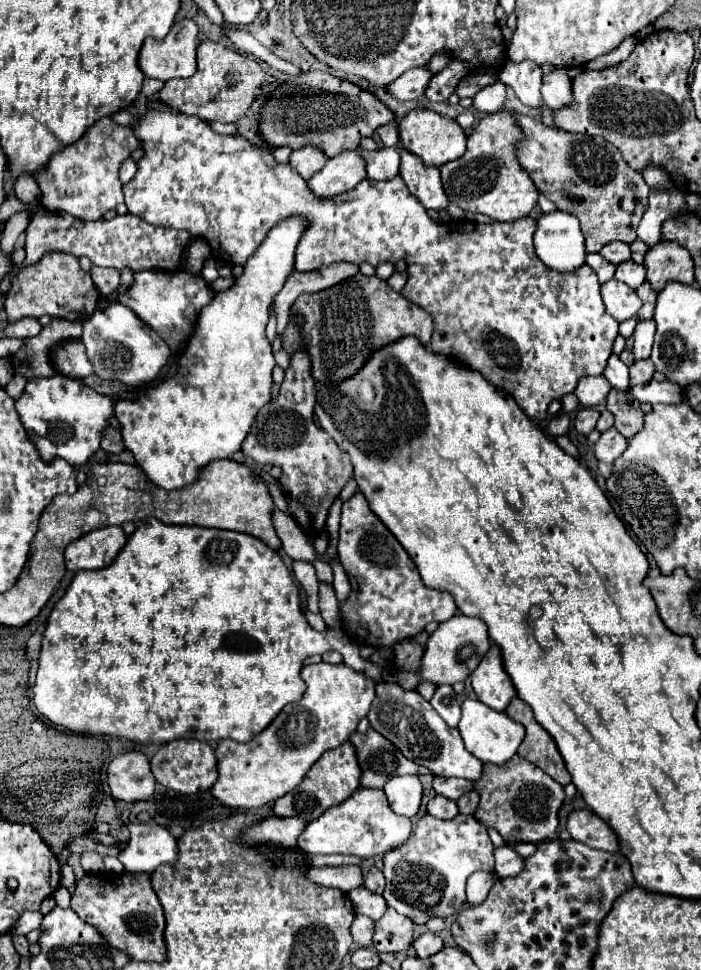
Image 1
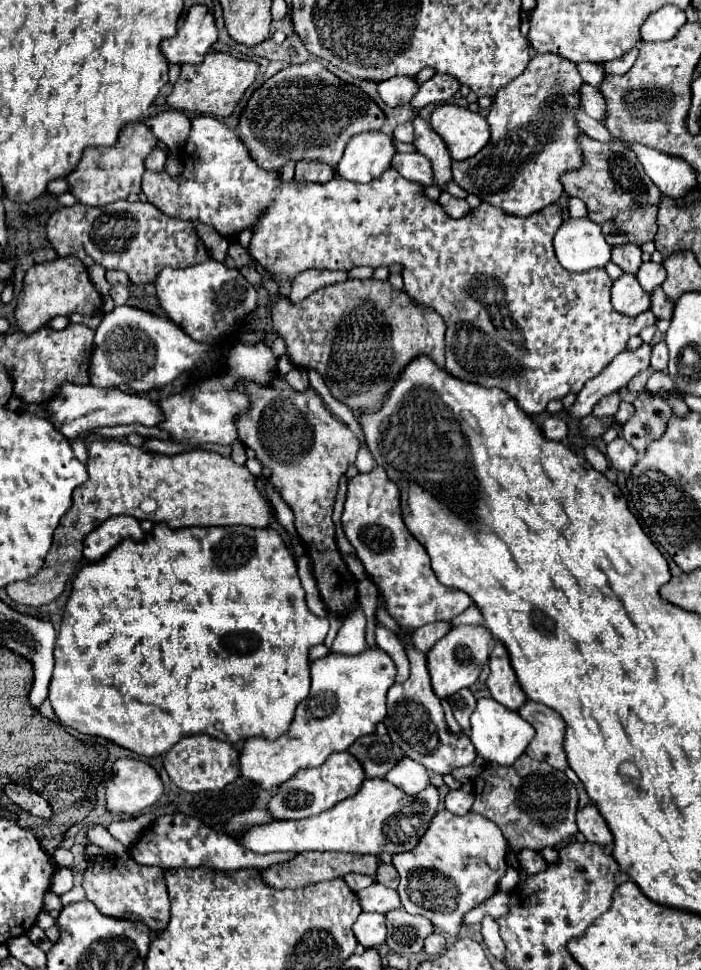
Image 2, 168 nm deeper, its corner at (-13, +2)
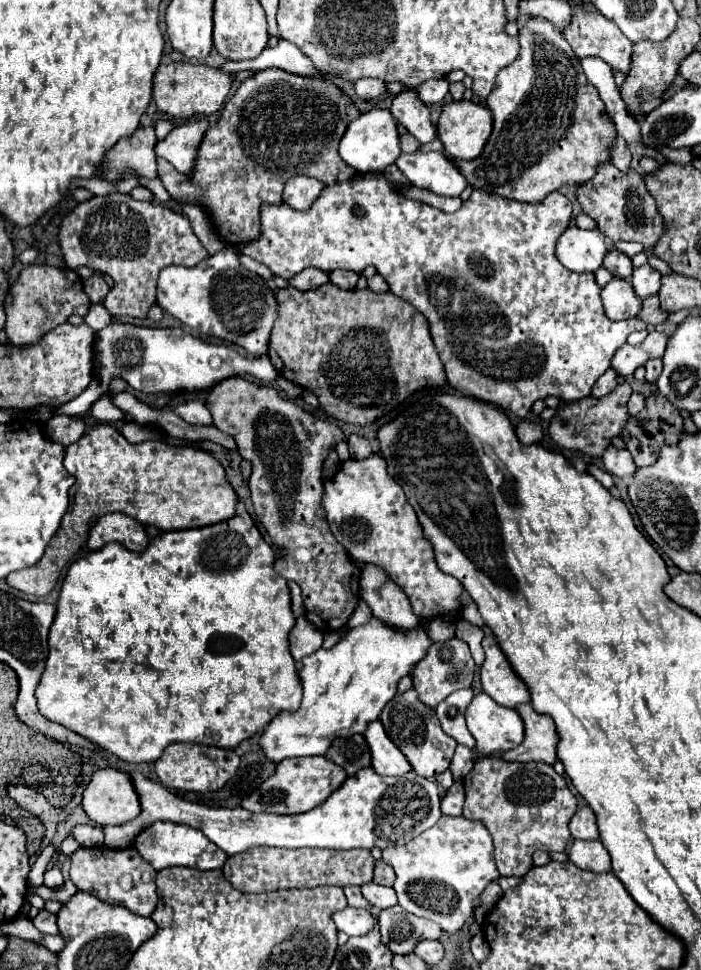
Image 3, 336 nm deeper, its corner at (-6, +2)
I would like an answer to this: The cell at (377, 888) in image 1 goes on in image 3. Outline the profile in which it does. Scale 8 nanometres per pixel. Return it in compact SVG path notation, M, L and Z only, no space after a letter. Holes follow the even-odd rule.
M383 860L375 862L375 878L373 878L375 884L381 884L381 886L393 886L395 882L395 872L389 864L385 864Z

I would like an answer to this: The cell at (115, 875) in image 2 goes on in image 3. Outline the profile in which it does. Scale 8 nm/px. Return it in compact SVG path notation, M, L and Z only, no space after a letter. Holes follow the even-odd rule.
M107 846L79 848L71 856L71 882L77 886L77 890L89 892L107 904L125 906L133 914L141 914L141 916L151 916L151 912L155 910L155 906L159 902L157 892L155 892L155 876L157 876L157 872L153 870L153 866L149 866L149 862L145 862L131 848L125 848L125 850L113 850ZM123 874L129 874L133 878L131 890L121 890L119 876L123 876Z

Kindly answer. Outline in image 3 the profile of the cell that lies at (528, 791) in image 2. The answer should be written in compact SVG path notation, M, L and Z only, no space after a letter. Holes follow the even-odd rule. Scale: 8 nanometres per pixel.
M481 758L475 762L473 770L463 780L465 786L465 806L463 816L481 820L493 836L495 846L495 862L501 876L525 876L531 868L529 856L535 850L545 852L563 852L569 842L569 818L577 810L577 800L569 790L563 776L559 776L553 766L541 762L507 762L503 758Z

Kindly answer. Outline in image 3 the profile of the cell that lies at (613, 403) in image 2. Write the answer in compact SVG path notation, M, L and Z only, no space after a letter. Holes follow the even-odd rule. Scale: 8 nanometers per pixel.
M609 368L609 370L595 382L595 386L593 386L593 390L591 390L591 396L593 396L593 398L603 398L603 396L607 396L609 392L613 392L615 386L617 386L617 374Z

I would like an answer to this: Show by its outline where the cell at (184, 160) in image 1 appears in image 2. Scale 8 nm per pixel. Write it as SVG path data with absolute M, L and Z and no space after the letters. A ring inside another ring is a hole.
M196 116L194 118L194 124L192 124L192 130L190 130L190 138L186 142L186 152L184 152L184 172L180 178L172 178L168 176L166 172L146 172L144 178L142 178L142 192L146 194L148 202L152 202L160 212L168 214L168 216L176 216L176 218L182 218L182 220L192 220L192 218L198 218L202 220L204 224L210 224L214 226L222 236L236 236L238 232L242 232L244 228L248 228L250 224L256 222L256 214L266 210L266 214L260 218L260 222L256 224L256 228L260 226L274 226L274 246L270 248L262 248L258 260L262 266L266 266L274 276L276 276L276 282L280 284L280 292L284 296L290 294L290 278L294 278L296 274L308 270L308 268L328 268L328 270L350 270L354 266L370 266L370 268L378 268L378 266L390 266L390 264L402 264L402 278L404 278L404 290L410 298L414 298L416 302L436 310L444 322L446 322L446 372L452 374L454 378L458 380L466 380L466 382L472 382L472 384L480 384L484 388L500 388L502 392L506 392L510 398L516 400L516 404L520 406L520 410L524 410L526 414L540 414L544 412L546 404L550 400L560 400L564 398L566 394L578 394L584 384L588 380L592 380L594 376L598 376L610 362L616 354L620 354L624 348L626 348L626 342L630 336L636 336L640 334L642 328L646 326L652 326L656 322L656 318L652 316L652 312L644 312L636 318L628 318L628 316L622 316L618 314L612 304L610 304L610 286L612 286L612 280L608 278L606 270L604 268L596 268L596 270L588 270L588 272L582 272L582 274L574 274L574 272L568 272L560 266L560 262L556 260L554 256L554 248L552 248L552 238L556 234L556 230L562 226L564 222L564 210L560 204L550 204L546 208L542 208L540 212L534 212L530 216L514 216L514 214L506 214L502 208L496 208L492 206L490 202L480 202L478 208L470 210L464 218L450 218L442 206L434 200L428 200L424 194L422 194L422 186L416 184L416 182L408 182L406 178L400 178L400 174L392 168L388 168L380 178L374 178L372 182L368 184L356 184L356 182L348 182L340 176L334 176L330 182L326 184L296 184L296 182L288 182L288 184L282 184L278 180L278 172L268 172L268 170L262 170L260 166L256 166L256 162L250 158L246 146L240 142L240 138L226 128L224 122L220 122L218 118L214 116Z

